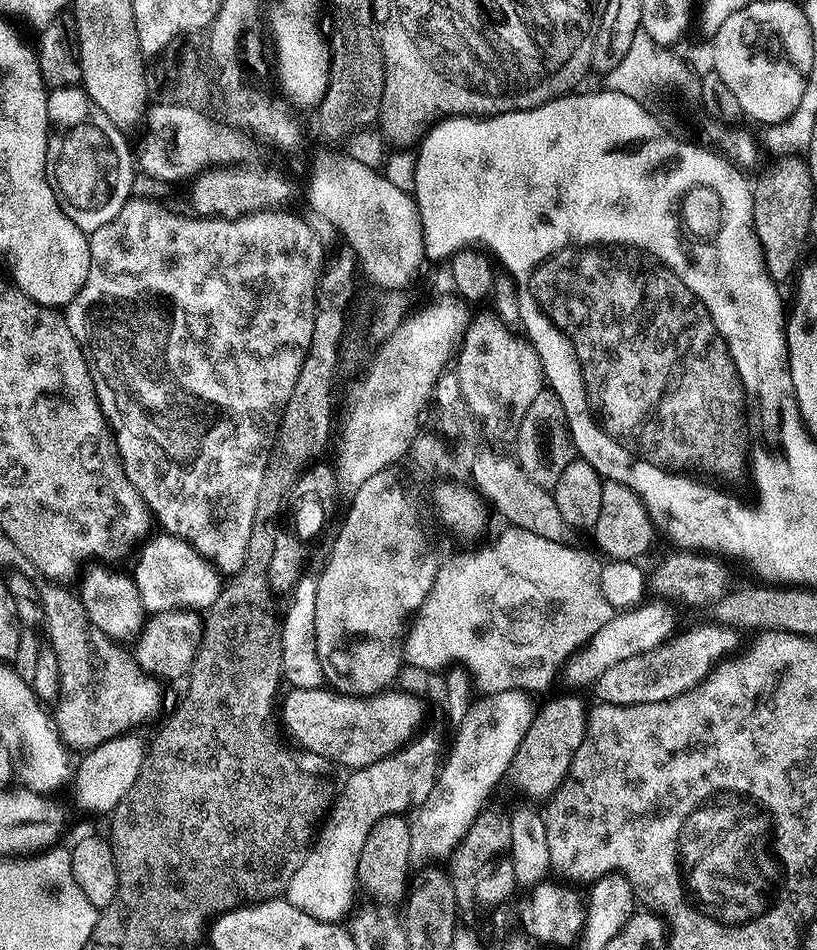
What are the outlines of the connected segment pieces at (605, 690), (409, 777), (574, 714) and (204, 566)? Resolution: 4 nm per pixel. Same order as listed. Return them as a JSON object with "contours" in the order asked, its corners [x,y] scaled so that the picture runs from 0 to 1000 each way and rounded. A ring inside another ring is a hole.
{"contours":[[[[880,655],[857,657],[843,665],[834,664],[824,668],[818,677],[788,688],[776,688],[776,693],[765,693],[755,697],[729,715],[727,727],[729,737],[737,741],[794,741],[815,739],[827,733],[843,728],[870,709],[873,703],[887,693],[895,692],[906,678],[907,666],[900,660]]],[[[515,769],[492,787],[476,793],[463,802],[437,808],[421,825],[416,839],[404,849],[372,901],[370,912],[360,916],[350,936],[350,946],[365,958],[395,969],[416,971],[432,957],[431,937],[436,935],[438,903],[443,886],[458,865],[470,859],[488,859],[519,846],[534,826],[541,807],[539,779],[529,771]],[[420,966],[420,967],[419,967]]],[[[681,733],[677,737],[668,738],[662,745],[660,742],[655,746],[651,759],[649,760],[649,768],[644,768],[641,780],[636,782],[636,791],[629,800],[630,809],[634,808],[639,823],[649,837],[670,840],[690,822],[707,785],[712,785],[712,777],[720,763],[721,748],[721,742],[715,742],[715,737],[710,733]]],[[[186,562],[175,569],[176,578],[168,580],[166,595],[159,598],[162,611],[166,614],[174,629],[177,645],[202,644],[214,640],[253,642],[267,629],[272,618],[271,603],[237,575],[223,566],[204,562]]]]}

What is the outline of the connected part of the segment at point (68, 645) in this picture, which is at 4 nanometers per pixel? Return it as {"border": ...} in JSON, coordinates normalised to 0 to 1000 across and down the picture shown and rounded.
{"border":[[[54,613],[47,619],[49,644],[54,647],[53,668],[58,681],[66,684],[66,693],[71,693],[71,709],[73,711],[73,732],[67,738],[66,759],[75,781],[84,789],[102,794],[111,792],[125,781],[141,775],[160,772],[165,762],[181,758],[196,745],[197,717],[190,712],[182,712],[170,701],[165,694],[151,686],[148,679],[131,669],[120,659],[108,654],[108,647],[99,638],[94,624],[88,623],[73,613]]]}

